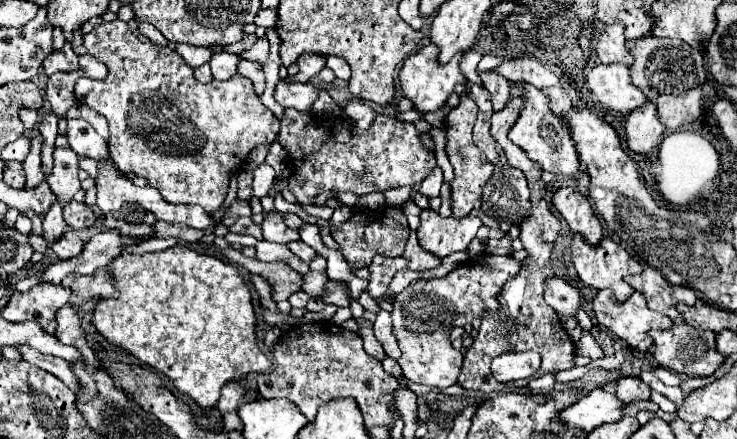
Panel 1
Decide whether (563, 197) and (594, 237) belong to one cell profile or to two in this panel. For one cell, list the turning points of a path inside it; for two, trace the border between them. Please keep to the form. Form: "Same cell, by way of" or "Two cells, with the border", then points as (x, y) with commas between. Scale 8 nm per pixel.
Same cell, by way of (578, 228), (586, 232)

